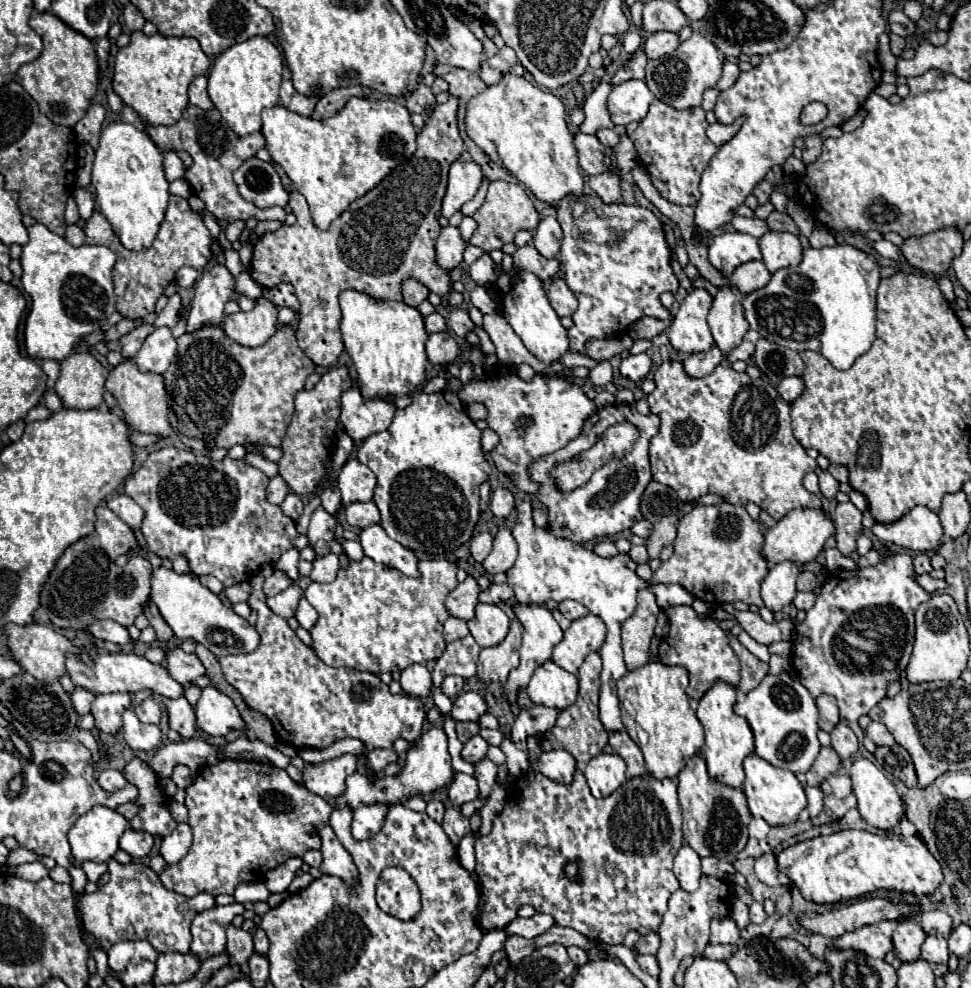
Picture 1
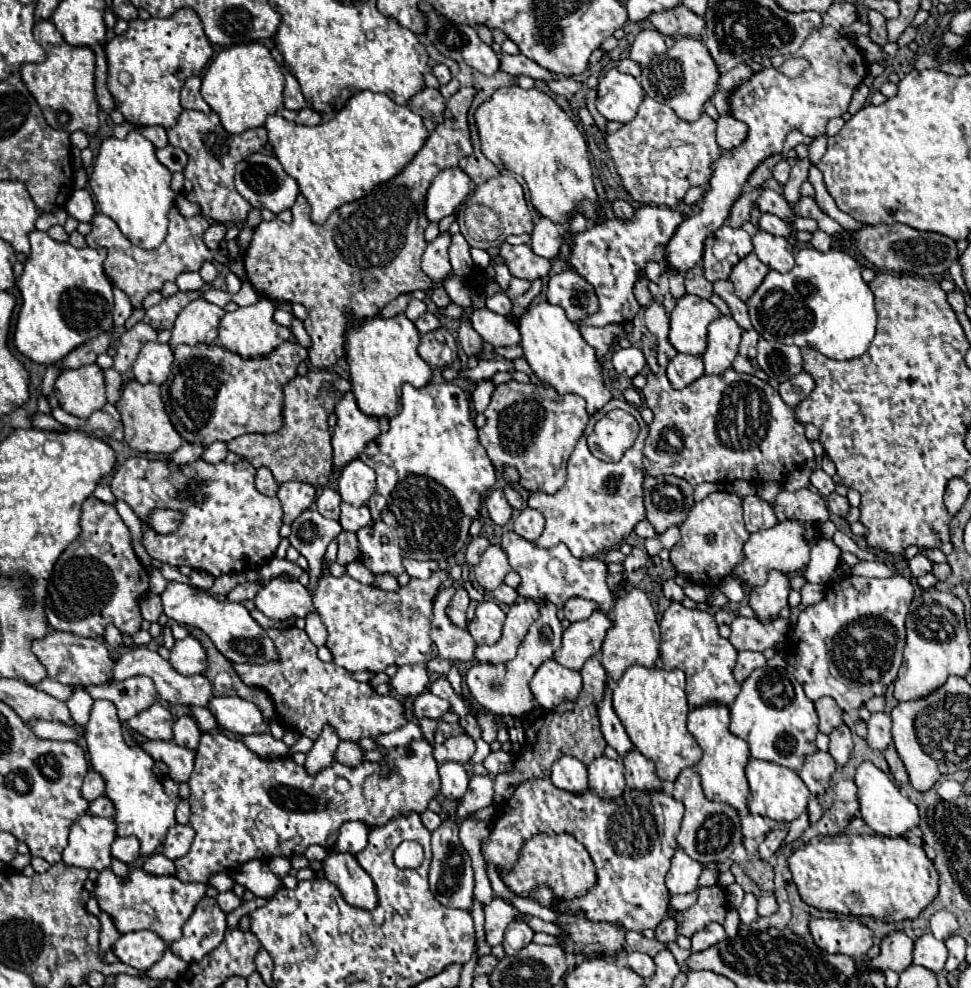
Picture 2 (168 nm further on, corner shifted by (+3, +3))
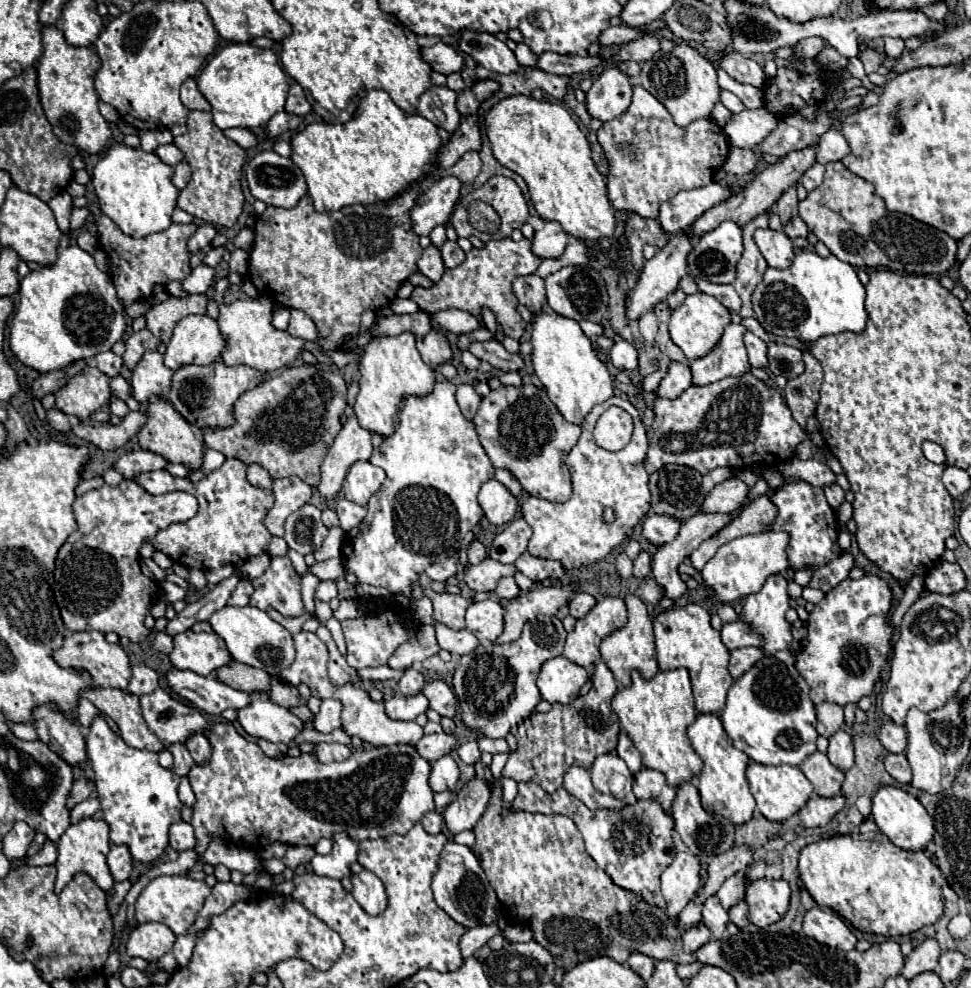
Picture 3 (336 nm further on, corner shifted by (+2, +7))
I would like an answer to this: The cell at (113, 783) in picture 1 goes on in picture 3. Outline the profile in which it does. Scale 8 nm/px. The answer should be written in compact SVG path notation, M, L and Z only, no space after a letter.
M79 778L79 780L73 784L73 788L71 788L71 794L69 794L69 798L67 798L67 806L73 808L75 804L87 800L87 798L93 794L93 790L95 790L95 782L93 782L93 780L89 780L89 778Z

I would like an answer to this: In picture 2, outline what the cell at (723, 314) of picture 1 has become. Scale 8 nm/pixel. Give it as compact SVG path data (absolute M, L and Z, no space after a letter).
M720 316L708 326L708 348L702 356L704 360L704 376L722 374L732 368L734 358L738 356L742 328L734 318Z

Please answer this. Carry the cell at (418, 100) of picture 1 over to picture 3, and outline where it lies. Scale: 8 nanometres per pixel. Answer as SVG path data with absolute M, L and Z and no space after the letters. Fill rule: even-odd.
M431 86L429 90L425 90L419 98L417 104L417 114L425 116L427 120L431 120L437 126L443 126L447 132L453 132L459 126L459 112L455 108L455 98L457 94L453 90L449 90L447 86ZM439 106L445 112L445 122L439 122L433 114L433 108Z

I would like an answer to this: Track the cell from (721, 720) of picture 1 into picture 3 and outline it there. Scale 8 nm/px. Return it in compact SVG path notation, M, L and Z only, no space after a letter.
M699 714L695 722L689 726L687 734L691 738L693 748L703 758L703 770L699 774L699 794L703 808L729 818L733 824L749 822L755 810L755 798L751 796L745 778L745 768L749 764L749 758L747 754L743 754L733 746L731 738L727 738L719 714Z

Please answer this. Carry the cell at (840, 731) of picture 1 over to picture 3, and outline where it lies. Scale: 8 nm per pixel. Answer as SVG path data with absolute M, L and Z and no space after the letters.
M843 728L837 730L831 738L829 738L829 750L827 756L831 760L833 766L837 766L839 770L849 770L853 766L853 738L849 732L845 732Z

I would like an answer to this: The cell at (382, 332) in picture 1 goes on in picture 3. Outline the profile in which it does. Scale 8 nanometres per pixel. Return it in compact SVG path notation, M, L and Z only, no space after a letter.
M403 332L399 336L373 336L361 352L359 372L361 390L353 406L355 416L363 428L383 436L391 436L395 432L395 422L405 396L429 394L435 384L435 370L421 360L415 348L415 336L411 332Z

